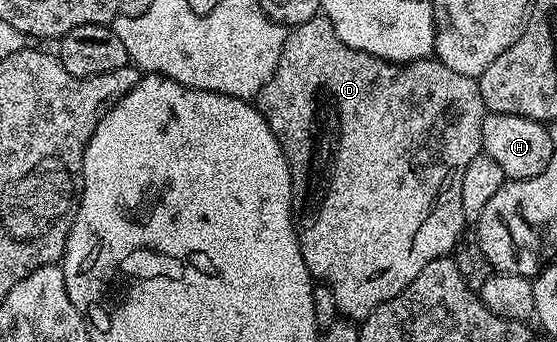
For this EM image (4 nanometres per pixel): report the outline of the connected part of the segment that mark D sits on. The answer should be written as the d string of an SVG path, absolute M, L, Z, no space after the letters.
M318 16L307 20L303 24L292 27L285 35L285 43L283 44L283 52L279 56L279 64L275 68L275 72L271 76L271 80L267 80L267 84L261 89L255 99L255 105L260 110L261 115L267 120L267 124L271 128L271 132L275 132L275 136L279 140L279 144L283 148L285 158L289 162L289 177L293 181L293 212L295 215L295 225L297 227L297 239L301 245L303 252L303 260L307 264L309 273L313 275L318 283L327 285L331 288L331 292L335 296L335 304L338 311L346 319L364 320L371 312L375 312L375 308L379 308L379 304L383 304L387 300L391 300L395 296L399 296L399 292L403 292L403 288L407 288L407 284L411 284L411 280L415 280L415 276L419 276L419 272L423 272L423 268L427 268L427 264L431 264L431 260L439 260L446 256L452 255L455 247L462 241L461 233L467 229L467 223L463 216L463 172L467 172L467 164L471 164L471 160L475 155L482 153L481 149L481 133L483 132L483 120L487 113L483 104L483 96L481 95L481 87L478 79L463 76L463 72L451 72L451 68L447 68L447 64L438 62L436 57L430 56L419 60L418 62L385 62L381 58L371 56L367 52L359 52L355 48L349 48L335 34L335 28L331 26L324 16Z

